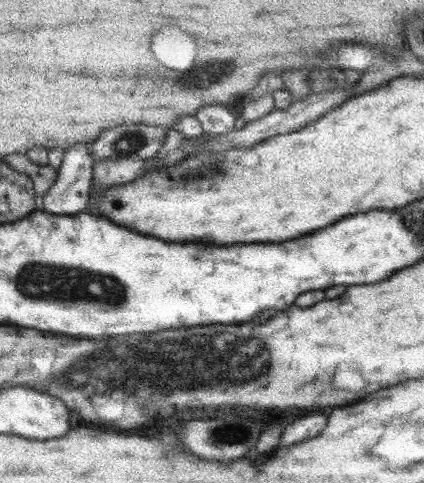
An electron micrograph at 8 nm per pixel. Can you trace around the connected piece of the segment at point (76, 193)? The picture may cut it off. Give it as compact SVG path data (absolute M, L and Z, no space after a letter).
M90 143L68 148L57 170L55 183L43 196L43 210L62 216L86 211L93 186L94 165Z

